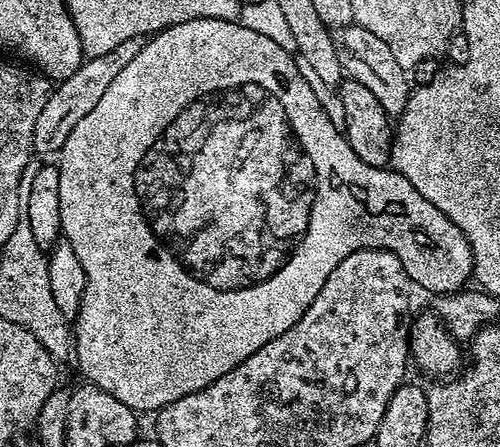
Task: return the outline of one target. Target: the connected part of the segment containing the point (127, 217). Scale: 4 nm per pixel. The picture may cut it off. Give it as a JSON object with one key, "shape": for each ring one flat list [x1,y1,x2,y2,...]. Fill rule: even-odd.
{"shape":[[193,18,175,26,167,26,166,29,158,31,157,34,144,42,140,52,121,69,116,80,112,81,107,92,97,101,96,108,93,108,88,116,84,116,80,120,80,124,73,128,68,140,64,141,64,146,58,158,62,159,57,159,56,162,60,172,62,233,72,244,76,256,80,256,80,264,84,264,84,276,86,277,82,304,78,309,78,317,72,326,76,361,78,360,78,366,82,369,83,376,86,377,83,379,89,385,98,386,104,392,116,396,116,400,120,400,122,404,128,404,128,408,132,408,136,412,143,412,142,410,157,412,163,406,167,406,169,402,180,400,180,396,188,396,192,392,212,384,212,380,224,376,224,372,232,372,232,368,236,368,236,364,248,360,248,356,252,356,252,352,264,348,264,344,268,344,268,340,276,340,276,336,288,332,288,328,292,328,292,324,296,324,296,320,300,320,300,316,304,316,304,312,312,304,312,300,316,300,320,288,324,288,324,280,328,280,328,276,332,276,336,264,340,264,340,260,344,260,344,256,348,256,357,250,392,251,404,264,411,283,415,287,423,286,424,289,431,290,431,295,434,296,452,294,455,290,463,289,469,283,466,281,471,281,474,272,474,252,464,232,444,212,440,212,440,208,436,208,436,204,424,200,424,196,420,196,420,192,416,192,414,185,403,174,398,174,392,168,364,164,364,160,360,160,360,156,356,156,356,152,352,152,352,144,348,144,345,133,339,127,338,130,334,127,329,112,322,107,323,99,316,92,312,92,307,81,304,80,303,76,300,76,300,71,294,63,294,57,295,55,291,51,280,48,280,44,276,44,276,40,268,40,268,36,260,36,256,32,244,28,241,21,238,20,225,22,215,18]]}

